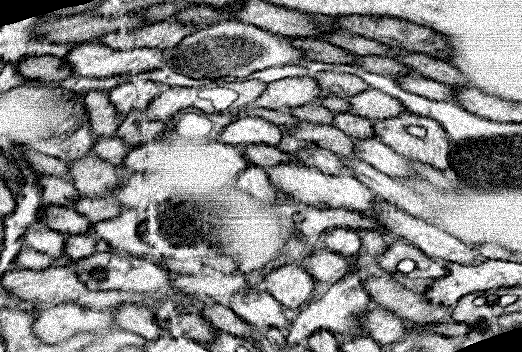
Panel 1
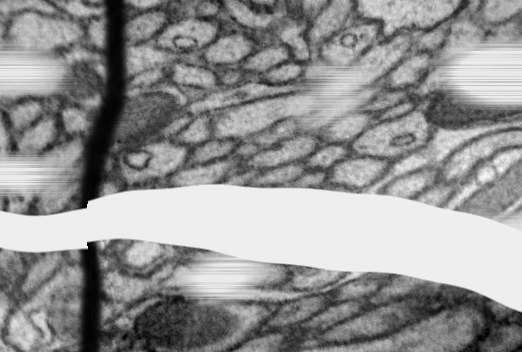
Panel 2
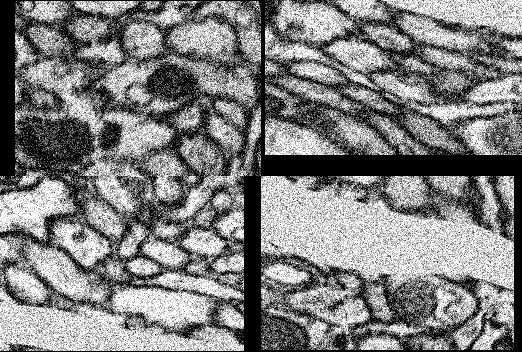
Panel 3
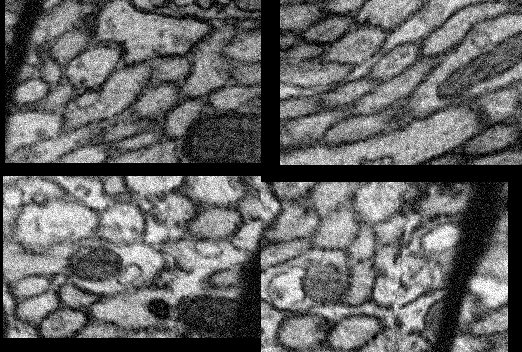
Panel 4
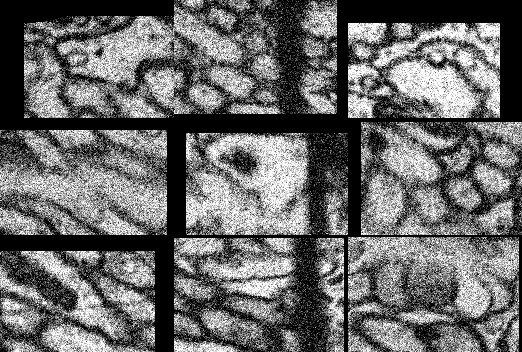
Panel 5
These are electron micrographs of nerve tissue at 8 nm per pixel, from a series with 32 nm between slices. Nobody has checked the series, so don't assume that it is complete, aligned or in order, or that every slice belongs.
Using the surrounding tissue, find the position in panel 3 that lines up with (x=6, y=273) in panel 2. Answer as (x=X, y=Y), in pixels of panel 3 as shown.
(x=485, y=211)

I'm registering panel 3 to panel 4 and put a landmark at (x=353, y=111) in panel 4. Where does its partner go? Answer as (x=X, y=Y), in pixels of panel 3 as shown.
(x=376, y=123)

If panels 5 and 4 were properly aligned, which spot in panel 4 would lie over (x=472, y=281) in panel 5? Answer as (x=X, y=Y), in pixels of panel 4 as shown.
(x=286, y=275)

